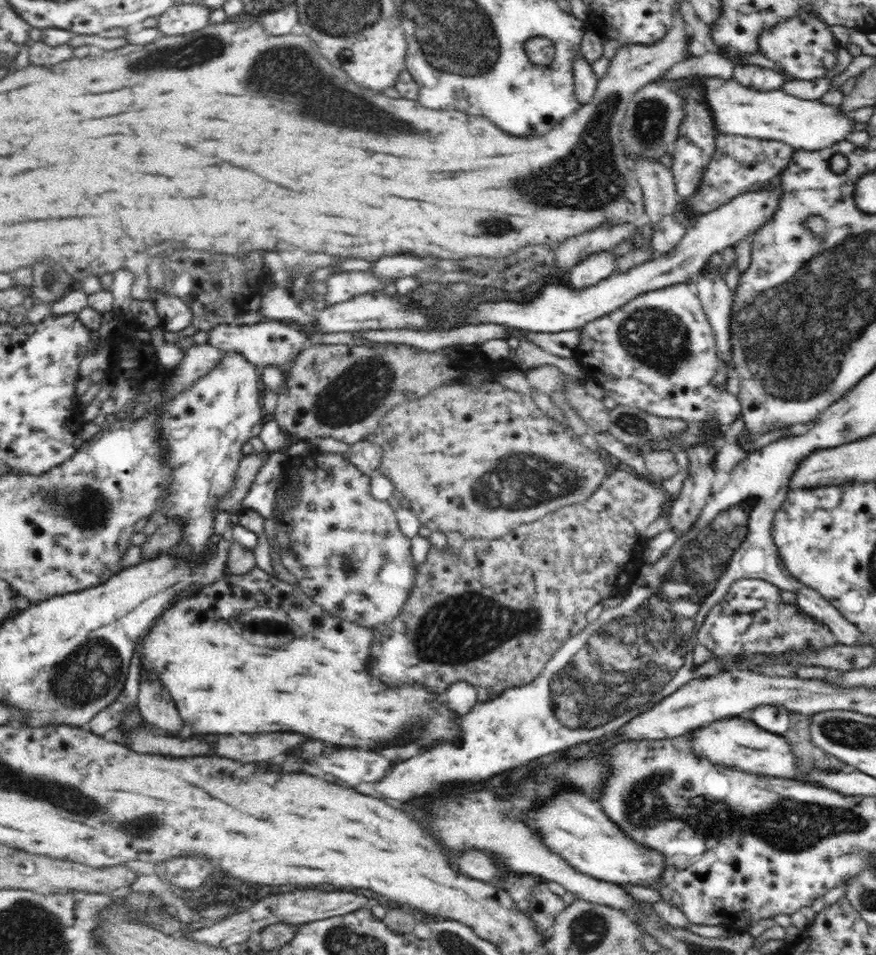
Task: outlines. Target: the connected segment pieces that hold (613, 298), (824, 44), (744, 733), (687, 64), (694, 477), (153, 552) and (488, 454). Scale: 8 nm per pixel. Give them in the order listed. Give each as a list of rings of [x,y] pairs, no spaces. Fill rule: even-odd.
[[[762,187],[757,191],[744,192],[726,204],[706,212],[696,218],[692,226],[687,227],[682,240],[668,254],[655,255],[644,264],[619,269],[604,280],[588,288],[573,288],[571,285],[556,285],[543,282],[542,290],[531,301],[486,301],[479,303],[474,310],[463,314],[468,324],[494,323],[505,327],[520,328],[532,332],[562,332],[581,329],[584,324],[614,312],[620,306],[644,292],[671,287],[674,284],[688,282],[708,263],[710,256],[725,248],[735,246],[738,241],[750,237],[761,226],[771,220],[778,208],[781,187]]]
[[[800,11],[795,17],[774,28],[770,28],[766,34],[763,33],[759,37],[759,52],[764,54],[766,58],[773,60],[791,80],[818,80],[818,78],[824,77],[832,67],[836,66],[839,48],[829,30],[829,26],[818,16],[810,14],[810,11]]]
[[[745,716],[714,721],[695,729],[691,738],[691,751],[712,764],[723,764],[742,772],[778,778],[794,778],[796,757],[782,735],[760,728]]]
[[[707,51],[702,56],[693,55],[676,62],[662,77],[666,80],[679,80],[696,75],[698,77],[716,77],[730,80],[732,74],[734,74],[735,65],[730,58],[717,52]]]
[[[698,444],[687,448],[688,476],[684,479],[678,498],[672,502],[668,514],[670,529],[676,531],[676,535],[682,536],[693,527],[707,504],[707,498],[712,494],[712,481],[714,469],[712,462],[716,456],[716,450],[709,444]]]
[[[179,518],[163,521],[163,524],[158,526],[156,531],[148,536],[140,546],[141,560],[150,560],[154,556],[160,556],[162,552],[167,552],[180,541],[181,534],[181,520]]]
[[[496,381],[475,387],[466,383],[446,384],[430,391],[420,399],[398,404],[383,416],[379,426],[382,428],[379,445],[383,454],[380,466],[378,466],[378,473],[386,476],[394,485],[392,496],[403,508],[412,511],[418,517],[421,526],[446,534],[459,532],[466,540],[502,538],[514,528],[519,527],[520,524],[532,524],[532,521],[540,519],[548,513],[556,512],[560,508],[584,503],[584,500],[588,500],[592,496],[592,492],[596,492],[596,488],[608,476],[608,468],[599,453],[583,446],[580,438],[573,433],[569,425],[560,424],[546,415],[537,407],[530,395],[506,389]]]

